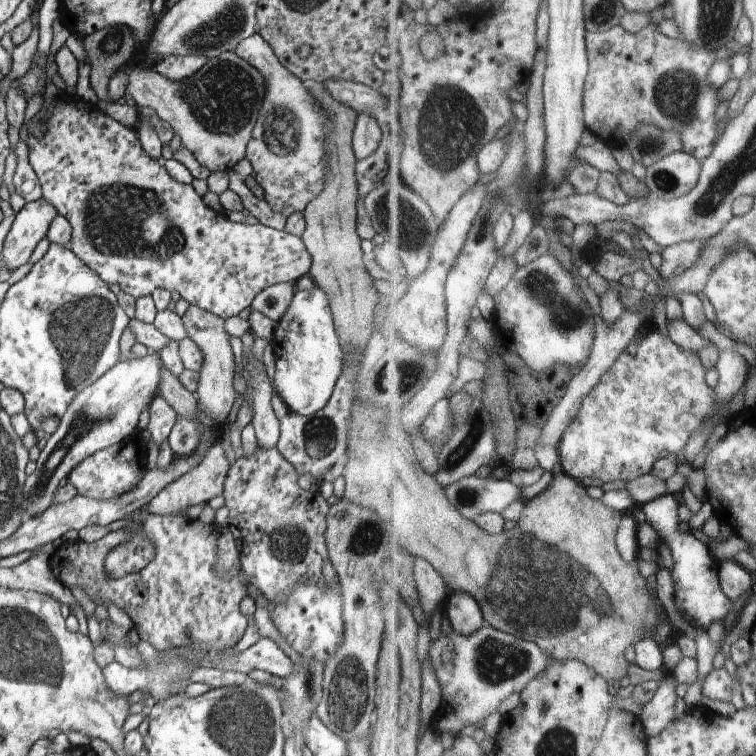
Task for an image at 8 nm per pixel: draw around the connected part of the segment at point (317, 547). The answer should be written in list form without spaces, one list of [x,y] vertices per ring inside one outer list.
[[[257,447],[252,456],[248,458],[238,456],[234,464],[229,466],[222,494],[230,513],[228,518],[230,524],[227,528],[235,538],[241,576],[248,584],[254,585],[256,590],[262,592],[268,602],[274,604],[288,598],[300,586],[310,584],[322,590],[340,586],[338,574],[332,566],[327,550],[326,516],[329,512],[327,500],[324,500],[318,489],[302,490],[298,485],[298,479],[294,466],[276,447],[269,450]]]

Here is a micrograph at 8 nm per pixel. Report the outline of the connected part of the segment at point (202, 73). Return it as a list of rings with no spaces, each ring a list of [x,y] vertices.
[[[234,49],[224,50],[218,57],[208,59],[197,72],[180,81],[172,81],[161,76],[152,66],[126,66],[129,74],[127,94],[136,101],[136,106],[148,106],[156,110],[160,120],[167,122],[174,133],[180,137],[182,145],[193,153],[202,167],[211,173],[227,172],[236,162],[245,157],[247,143],[252,138],[253,126],[261,112],[262,98],[266,86],[264,76],[246,60],[243,60]]]

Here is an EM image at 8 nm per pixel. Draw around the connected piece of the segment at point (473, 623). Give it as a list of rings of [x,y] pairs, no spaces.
[[[452,591],[448,601],[448,616],[462,634],[474,634],[490,624],[482,603],[470,592]]]

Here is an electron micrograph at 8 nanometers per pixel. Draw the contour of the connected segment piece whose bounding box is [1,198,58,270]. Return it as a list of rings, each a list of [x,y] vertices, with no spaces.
[[[46,198],[28,202],[16,214],[8,236],[3,244],[1,260],[10,270],[26,264],[38,246],[47,236],[50,224],[58,216],[56,208]]]

